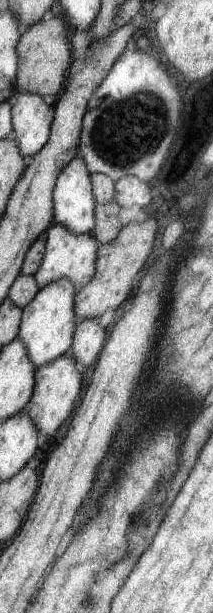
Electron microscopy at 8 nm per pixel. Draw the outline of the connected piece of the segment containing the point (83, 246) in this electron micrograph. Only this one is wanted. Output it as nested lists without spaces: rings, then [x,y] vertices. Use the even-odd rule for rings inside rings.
[[[52,223],[46,231],[44,257],[39,270],[34,274],[37,284],[41,287],[59,279],[68,278],[77,289],[85,286],[96,274],[97,250],[99,244],[91,233],[74,233],[69,227]]]

